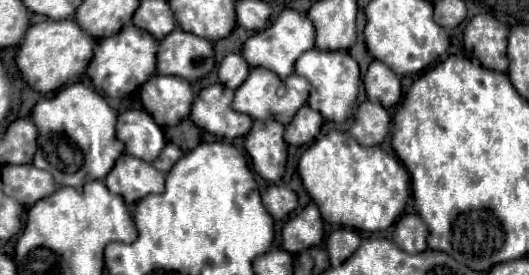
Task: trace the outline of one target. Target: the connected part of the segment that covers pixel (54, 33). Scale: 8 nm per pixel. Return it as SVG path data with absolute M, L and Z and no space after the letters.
M58 20L58 22L42 22L28 28L16 56L18 70L24 80L38 92L48 94L62 88L70 78L84 74L88 62L92 58L94 38L88 38L74 20Z

